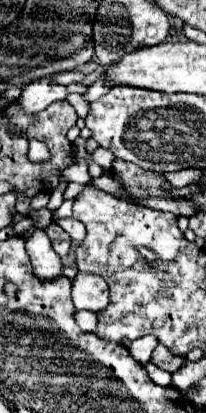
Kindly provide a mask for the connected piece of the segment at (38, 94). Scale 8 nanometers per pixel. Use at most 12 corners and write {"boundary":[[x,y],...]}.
{"boundary":[[53,77],[23,87],[17,101],[25,113],[39,113],[63,101],[67,89]]}

